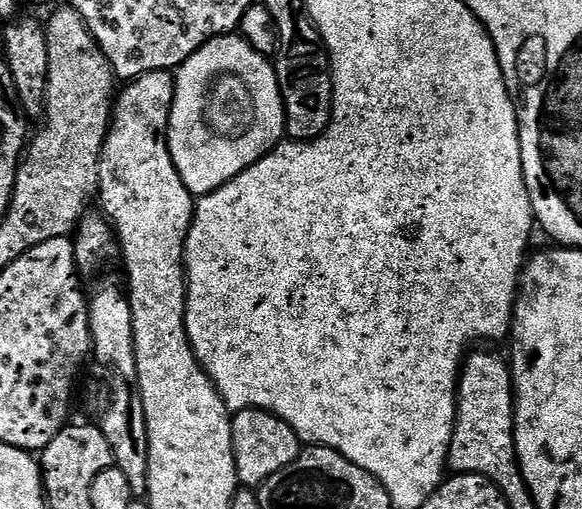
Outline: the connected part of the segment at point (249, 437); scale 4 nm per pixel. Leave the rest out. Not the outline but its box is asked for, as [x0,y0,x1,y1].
[232,408,304,489]

